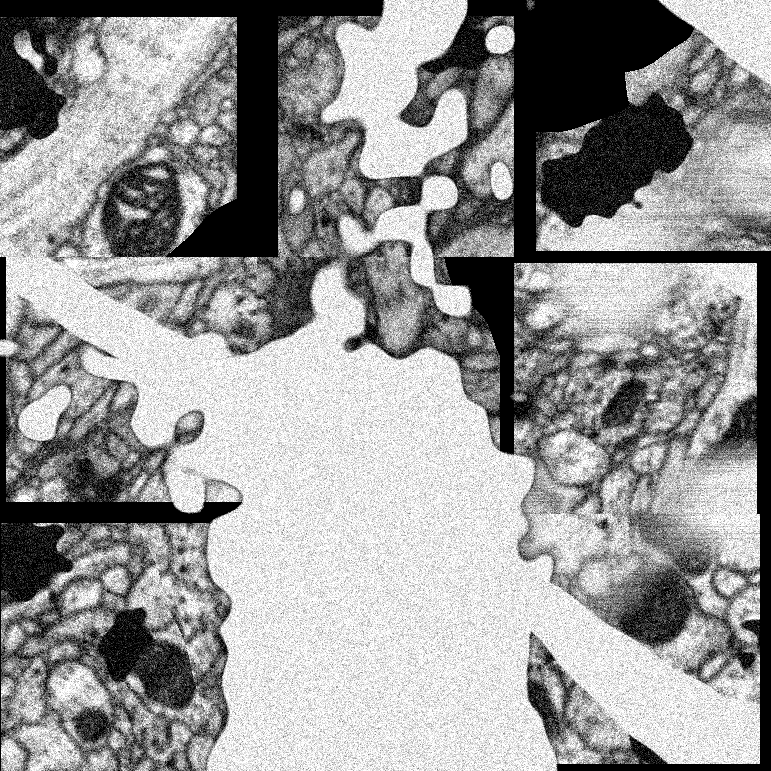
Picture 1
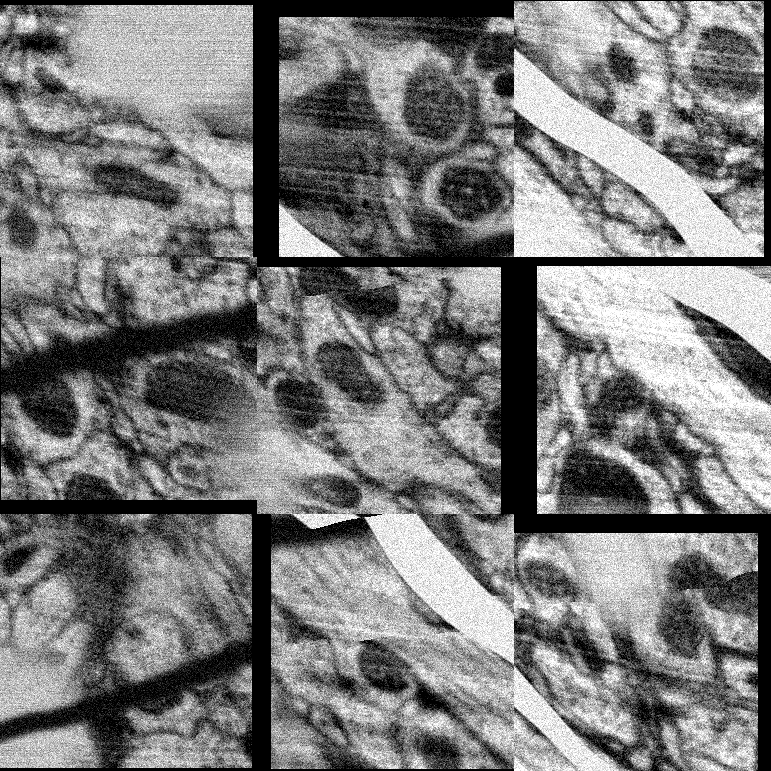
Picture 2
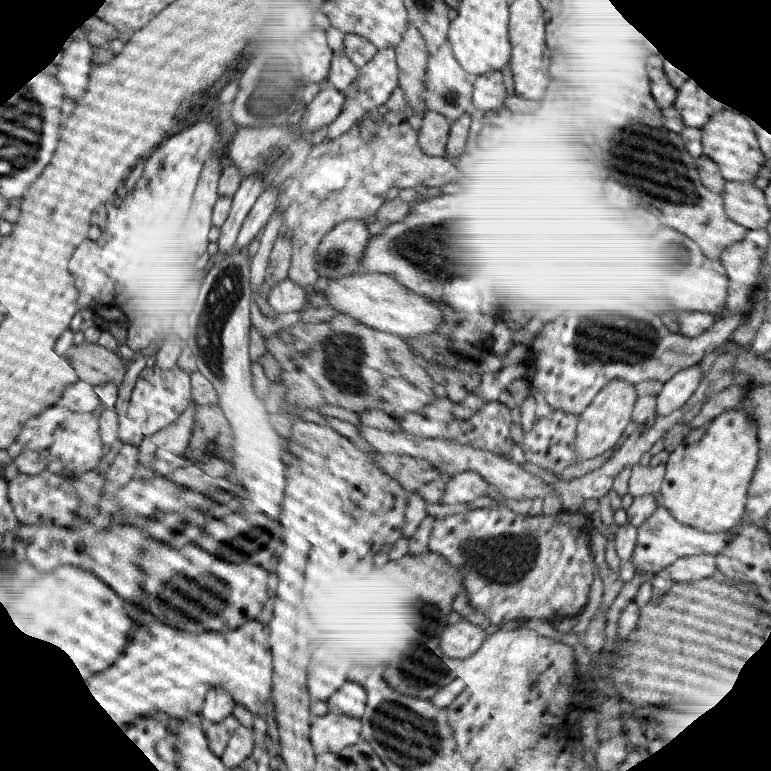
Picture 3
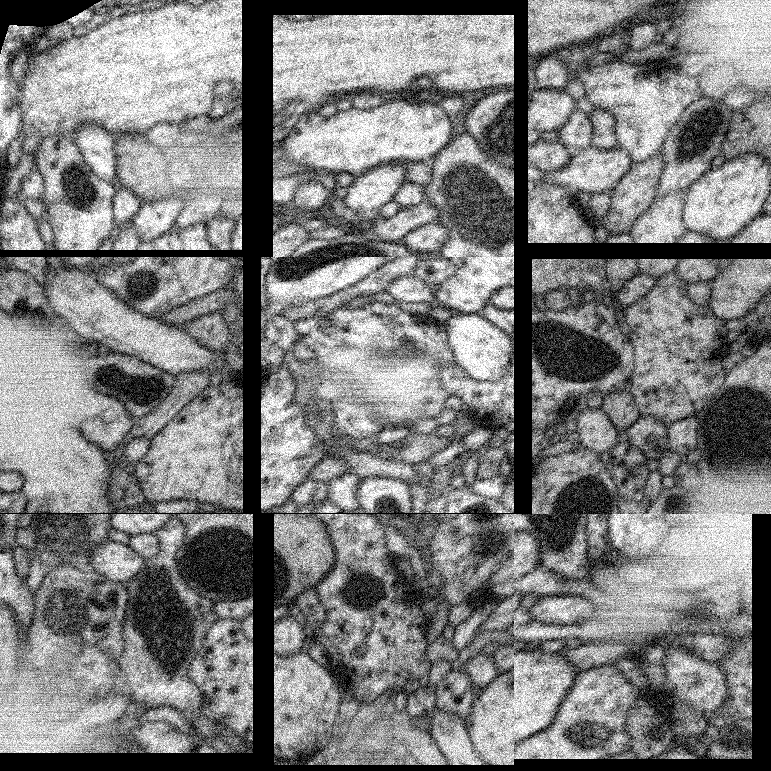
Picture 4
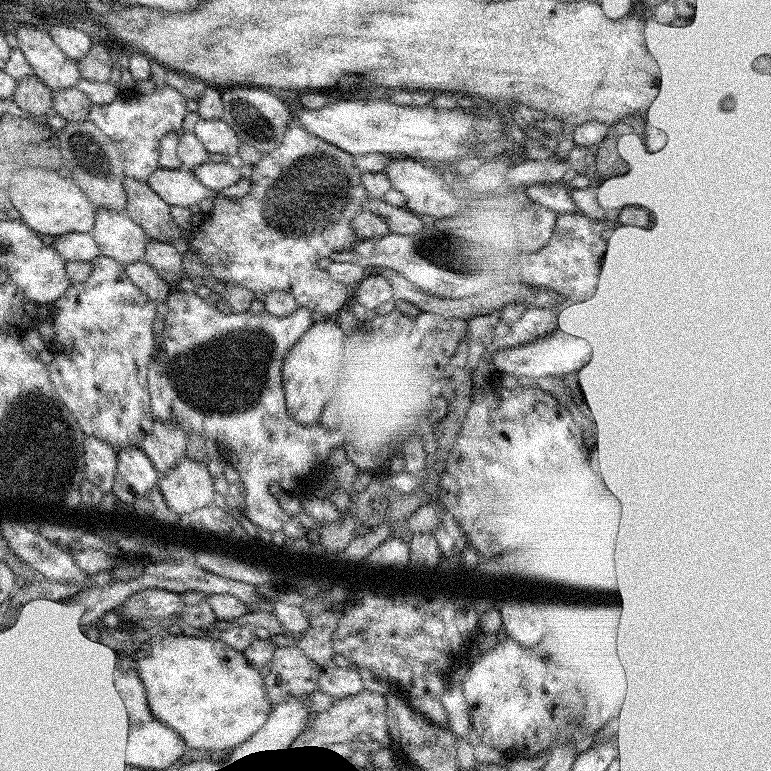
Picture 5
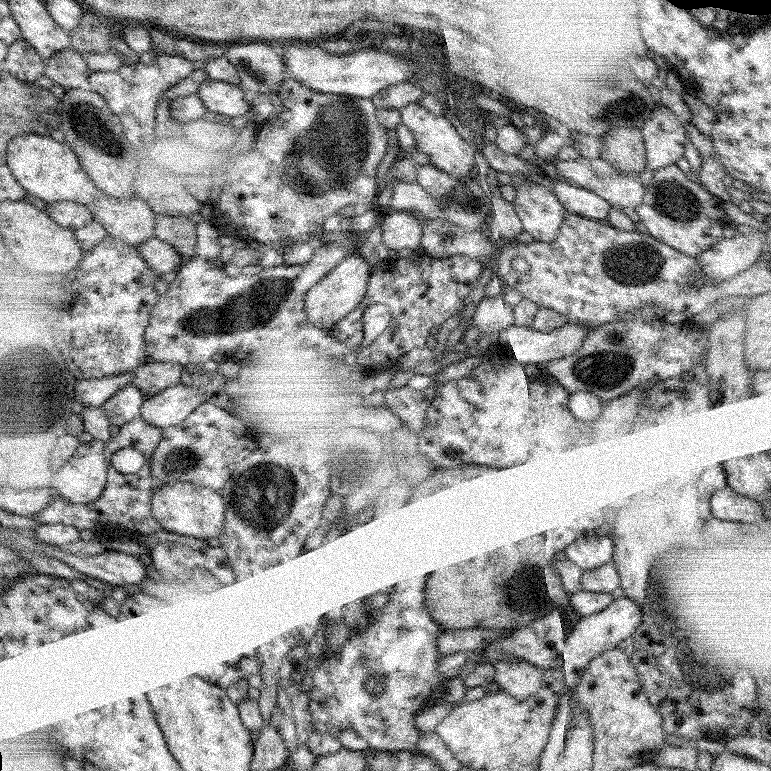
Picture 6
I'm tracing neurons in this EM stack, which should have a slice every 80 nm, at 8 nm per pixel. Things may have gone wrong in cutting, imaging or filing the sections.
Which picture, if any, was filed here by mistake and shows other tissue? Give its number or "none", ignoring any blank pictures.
2

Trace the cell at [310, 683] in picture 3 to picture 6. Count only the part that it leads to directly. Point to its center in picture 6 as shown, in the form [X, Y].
[606, 578]

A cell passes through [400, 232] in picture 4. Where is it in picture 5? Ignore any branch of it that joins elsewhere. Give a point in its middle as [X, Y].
[404, 222]

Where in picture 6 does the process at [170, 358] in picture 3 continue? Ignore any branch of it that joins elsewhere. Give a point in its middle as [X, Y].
[503, 216]

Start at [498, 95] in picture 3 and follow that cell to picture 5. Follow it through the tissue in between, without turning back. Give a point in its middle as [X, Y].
[81, 247]

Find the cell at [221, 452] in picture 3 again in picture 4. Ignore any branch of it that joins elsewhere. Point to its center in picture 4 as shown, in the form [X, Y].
[210, 330]

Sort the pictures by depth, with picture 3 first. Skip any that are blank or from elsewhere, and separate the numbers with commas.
3, 1, 4, 5, 6

